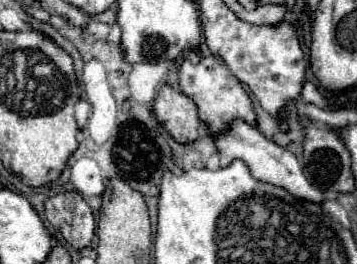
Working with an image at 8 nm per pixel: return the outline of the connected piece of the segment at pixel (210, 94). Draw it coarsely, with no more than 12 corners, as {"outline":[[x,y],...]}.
{"outline":[[214,55],[180,65],[180,89],[212,133],[256,125],[242,83]]}

